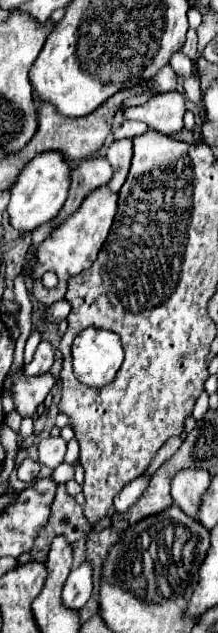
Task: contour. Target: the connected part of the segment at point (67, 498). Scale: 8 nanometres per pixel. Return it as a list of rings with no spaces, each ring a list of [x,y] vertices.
[[[59,485],[55,501],[51,505],[49,523],[41,529],[33,549],[29,553],[33,559],[45,561],[53,537],[65,535],[71,543],[75,543],[77,539],[83,539],[89,533],[91,533],[91,525],[83,515],[83,507],[77,505],[75,499],[67,493],[67,485]]]

